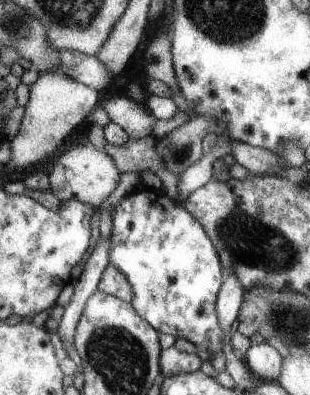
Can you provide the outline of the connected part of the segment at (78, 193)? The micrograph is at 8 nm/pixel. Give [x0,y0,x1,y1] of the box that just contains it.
[49,144,120,207]

